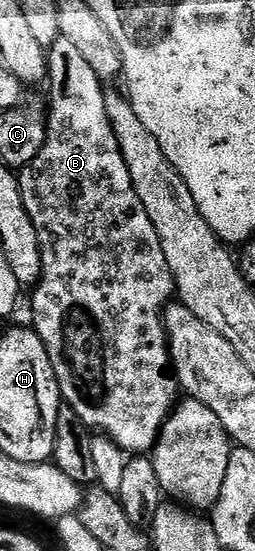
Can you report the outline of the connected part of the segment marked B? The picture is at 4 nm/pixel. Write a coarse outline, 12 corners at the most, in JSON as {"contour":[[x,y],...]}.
{"contour":[[48,46],[19,172],[31,326],[64,405],[130,455],[179,401],[175,298],[107,90]]}

